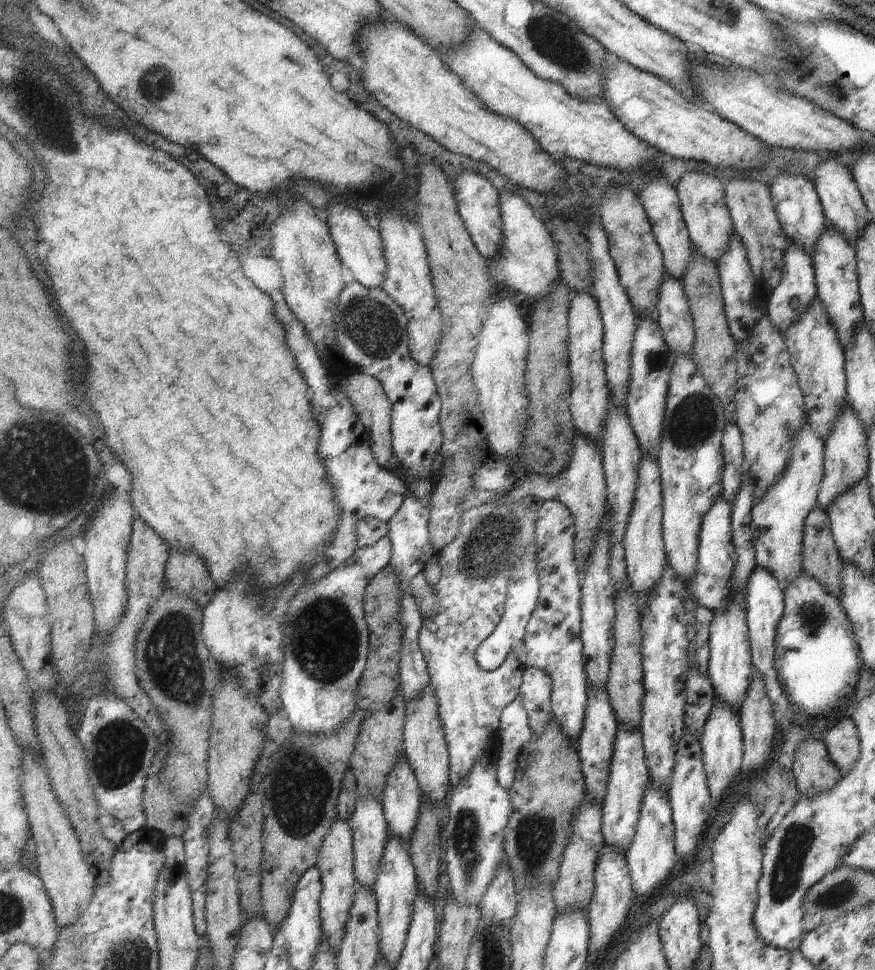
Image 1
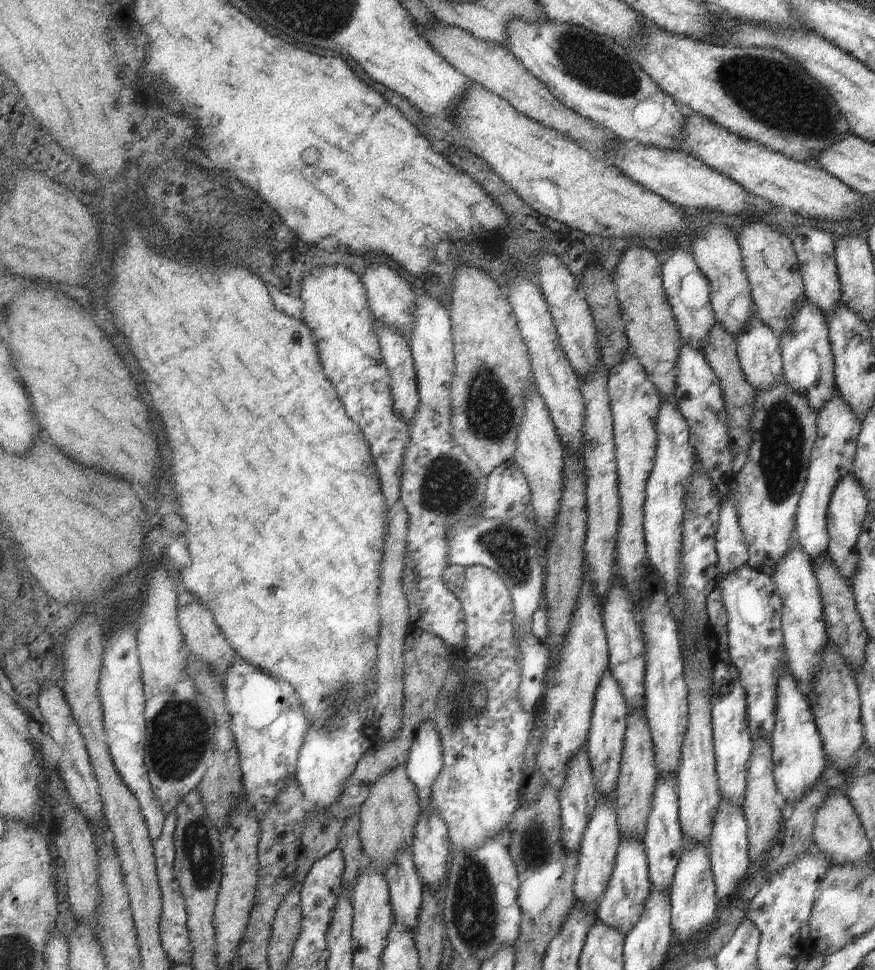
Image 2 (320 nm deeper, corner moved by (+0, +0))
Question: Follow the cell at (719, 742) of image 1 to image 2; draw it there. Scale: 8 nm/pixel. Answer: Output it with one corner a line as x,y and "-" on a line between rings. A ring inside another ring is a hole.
721,801
721,808
714,815
713,828
710,833
709,844
708,844
708,857
711,861
711,869
713,871
713,880
716,881
716,897
719,904
725,904
727,898
735,892
737,884
745,878
747,874
747,853
748,844
745,838
745,820
743,820
744,813
741,807
738,809
736,806
729,804
727,801

